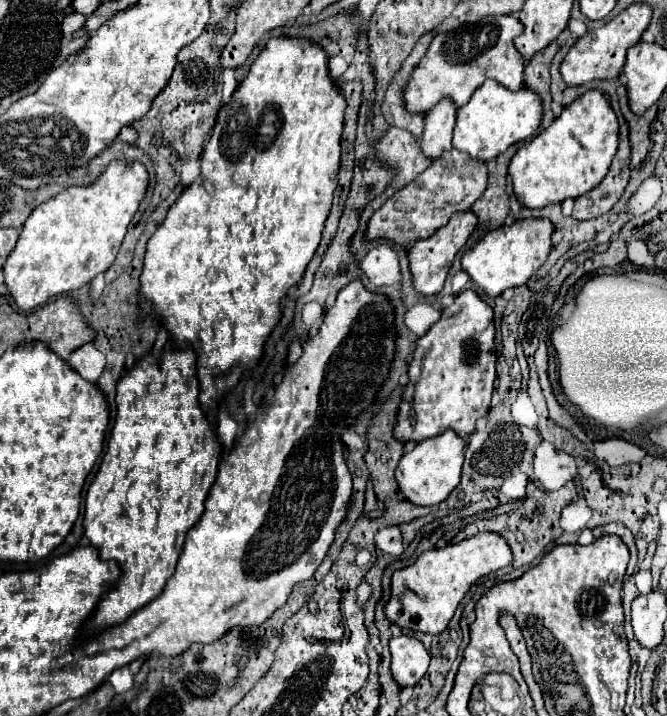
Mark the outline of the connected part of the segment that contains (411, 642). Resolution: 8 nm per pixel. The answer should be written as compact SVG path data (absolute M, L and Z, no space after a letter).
M399 636L391 638L389 642L391 648L391 672L393 678L405 686L415 686L417 680L421 680L427 672L429 666L429 652L427 648L413 636Z

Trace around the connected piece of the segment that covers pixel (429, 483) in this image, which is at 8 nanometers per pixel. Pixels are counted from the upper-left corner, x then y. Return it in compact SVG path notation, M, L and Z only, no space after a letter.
M451 428L435 438L427 438L405 454L395 470L399 490L417 506L441 504L461 482L461 466L465 460L465 440L459 438Z

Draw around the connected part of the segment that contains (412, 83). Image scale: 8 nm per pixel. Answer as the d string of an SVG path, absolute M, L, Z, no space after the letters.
M487 16L479 22L463 24L457 30L437 34L429 46L429 52L419 62L405 88L407 110L427 112L445 96L451 96L457 106L463 106L489 78L497 80L509 90L519 90L523 86L525 58L519 54L513 40L521 32L523 24L515 16Z

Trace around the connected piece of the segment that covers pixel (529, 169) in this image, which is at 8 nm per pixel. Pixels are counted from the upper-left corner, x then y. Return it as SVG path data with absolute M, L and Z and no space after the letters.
M589 90L553 120L553 124L523 144L511 158L509 176L517 200L527 208L579 198L607 174L619 146L619 120L601 90Z

